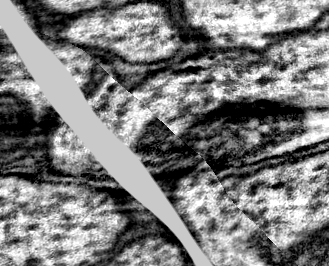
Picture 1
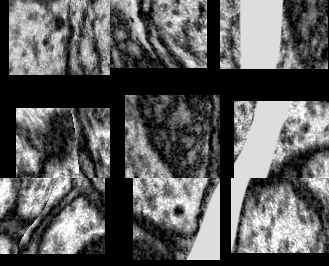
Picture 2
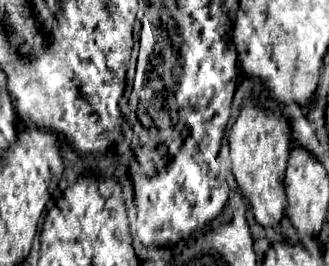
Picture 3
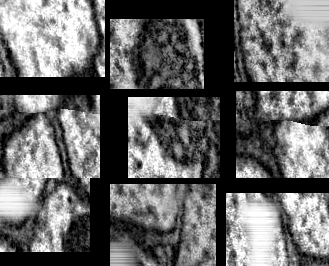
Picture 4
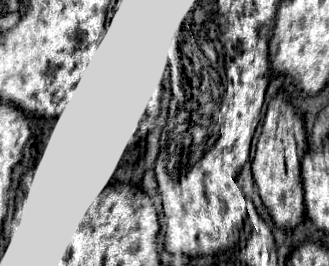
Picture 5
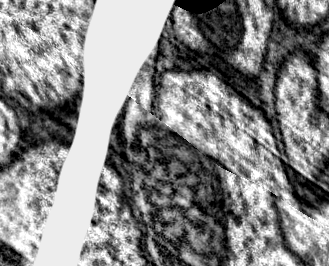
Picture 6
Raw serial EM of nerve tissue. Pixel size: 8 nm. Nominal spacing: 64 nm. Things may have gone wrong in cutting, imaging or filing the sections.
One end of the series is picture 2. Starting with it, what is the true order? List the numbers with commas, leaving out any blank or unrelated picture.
2, 1, 3, 4, 5, 6

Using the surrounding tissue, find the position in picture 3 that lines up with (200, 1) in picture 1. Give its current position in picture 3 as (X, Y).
(288, 82)

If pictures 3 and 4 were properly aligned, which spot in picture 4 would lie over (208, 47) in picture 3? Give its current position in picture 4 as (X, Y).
(115, 84)

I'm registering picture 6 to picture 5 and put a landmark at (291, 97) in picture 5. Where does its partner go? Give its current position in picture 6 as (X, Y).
(320, 166)

